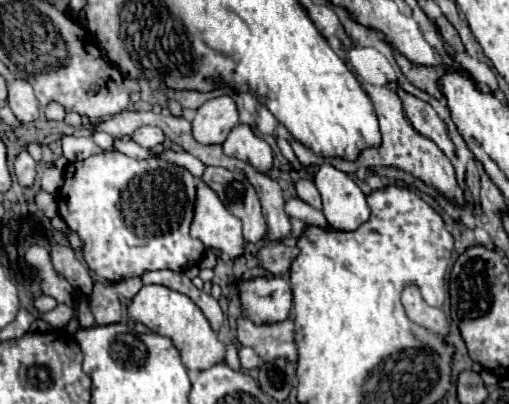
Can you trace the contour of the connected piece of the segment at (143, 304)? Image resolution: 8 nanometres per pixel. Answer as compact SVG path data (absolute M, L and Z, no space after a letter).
M159 284L143 286L127 304L127 314L129 318L133 318L133 322L141 322L149 330L157 332L159 336L169 338L179 350L181 360L189 370L207 370L211 368L211 364L223 362L225 346L219 342L217 334L209 326L203 312L185 294L175 292L167 286L159 286Z

